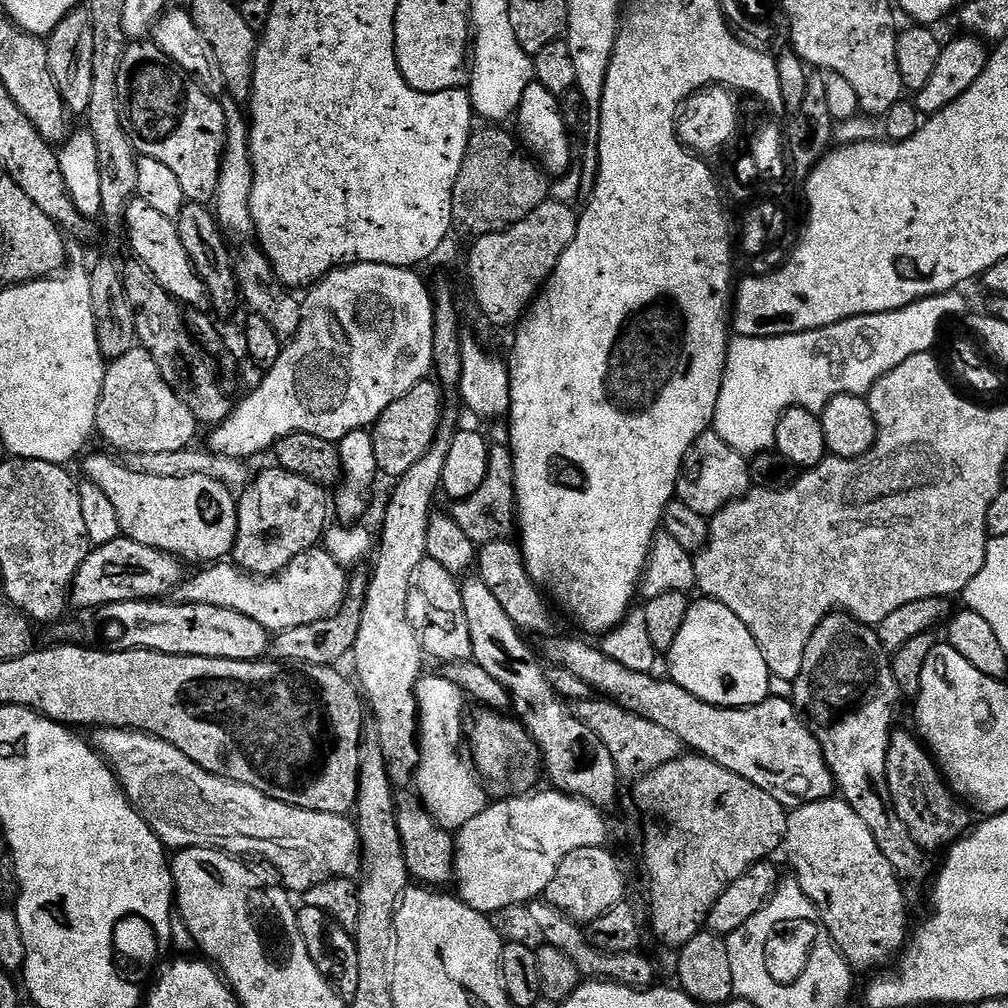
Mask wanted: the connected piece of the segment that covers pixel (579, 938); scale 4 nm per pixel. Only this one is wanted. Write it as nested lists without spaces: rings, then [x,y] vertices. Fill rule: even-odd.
[[[535,900],[529,903],[532,916],[537,924],[537,933],[543,936],[542,939],[547,945],[556,947],[578,968],[581,977],[587,979],[603,979],[611,983],[626,985],[628,987],[649,987],[655,980],[654,968],[651,962],[640,952],[627,952],[626,954],[610,955],[608,952],[601,951],[596,945],[592,944],[587,933],[577,922],[569,919],[564,912],[558,910],[551,904]]]

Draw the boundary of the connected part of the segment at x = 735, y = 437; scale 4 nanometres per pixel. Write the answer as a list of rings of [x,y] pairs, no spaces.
[[[960,290],[943,292],[937,296],[922,298],[902,310],[873,316],[855,316],[834,326],[809,332],[785,336],[736,336],[728,345],[722,390],[718,394],[718,406],[712,419],[712,428],[720,435],[719,443],[751,458],[759,452],[775,449],[780,415],[787,408],[799,406],[819,414],[835,396],[850,394],[867,397],[868,391],[876,385],[878,378],[894,370],[894,366],[902,366],[902,362],[906,362],[906,358],[914,354],[932,352],[935,349],[944,319],[951,312],[964,312],[968,308],[968,300],[962,293]]]

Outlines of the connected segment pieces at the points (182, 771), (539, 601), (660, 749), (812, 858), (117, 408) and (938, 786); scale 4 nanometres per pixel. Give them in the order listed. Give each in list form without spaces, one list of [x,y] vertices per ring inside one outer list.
[[[98,728],[94,736],[96,751],[111,764],[112,771],[128,795],[128,801],[138,810],[138,814],[142,814],[165,849],[216,848],[219,852],[239,854],[244,858],[248,858],[248,855],[265,856],[280,871],[284,879],[283,887],[292,894],[309,892],[325,880],[361,875],[360,836],[356,833],[355,823],[348,816],[295,808],[250,786],[210,774],[202,770],[202,766],[190,762],[190,758],[186,758],[178,746],[170,746],[170,742],[145,732],[134,732],[130,728]]]
[[[507,539],[479,545],[474,568],[480,580],[486,582],[494,598],[498,598],[502,610],[506,610],[510,622],[514,622],[521,632],[531,634],[531,632],[551,630],[552,616],[548,613],[549,601],[545,593],[530,578],[524,565],[524,556],[520,552],[519,543]]]
[[[607,698],[581,700],[575,705],[574,711],[578,719],[586,722],[586,726],[590,726],[590,730],[594,730],[598,738],[602,738],[606,750],[614,754],[621,781],[641,780],[646,774],[650,774],[650,770],[658,770],[685,755],[684,743],[671,730],[665,730],[658,726],[658,722],[650,722],[650,718],[642,718]]]
[[[829,798],[826,800],[809,800],[801,803],[789,815],[788,818],[788,839],[786,841],[786,853],[788,852],[788,860],[792,863],[794,878],[799,882],[800,888],[810,898],[810,902],[820,912],[820,921],[824,923],[824,928],[832,936],[832,941],[836,944],[836,949],[840,951],[841,956],[848,961],[853,969],[872,968],[879,960],[884,960],[887,956],[893,958],[899,957],[903,953],[910,939],[910,924],[908,928],[908,908],[909,901],[904,898],[905,885],[897,878],[894,866],[890,866],[890,862],[886,862],[886,858],[882,855],[882,850],[878,850],[878,842],[874,842],[874,834],[870,834],[870,830],[866,827],[866,822],[862,822],[862,818],[858,818],[858,814],[854,814],[854,810],[842,798]]]
[[[134,347],[130,354],[122,354],[122,358],[111,361],[104,369],[104,385],[102,398],[98,402],[96,415],[96,432],[106,443],[117,448],[121,454],[170,454],[170,450],[182,450],[193,443],[198,425],[194,414],[190,414],[190,406],[178,398],[176,391],[162,378],[158,370],[158,362],[150,358],[145,348]]]
[[[893,731],[886,758],[888,785],[898,818],[906,822],[906,830],[914,834],[914,842],[925,852],[935,854],[939,848],[947,849],[968,835],[974,824],[973,813],[948,787],[931,752],[913,733],[912,736],[908,732]]]

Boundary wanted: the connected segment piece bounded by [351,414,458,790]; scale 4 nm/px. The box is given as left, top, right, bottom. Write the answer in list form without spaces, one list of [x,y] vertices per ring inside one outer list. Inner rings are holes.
[[[452,414],[445,415],[440,421],[440,429],[436,435],[436,441],[430,446],[430,450],[422,456],[422,462],[418,466],[410,466],[404,476],[395,481],[396,489],[388,500],[388,509],[384,512],[384,529],[378,532],[378,547],[374,552],[376,565],[370,568],[368,590],[364,605],[362,606],[362,626],[358,626],[358,642],[354,642],[351,659],[356,660],[356,676],[359,687],[366,697],[367,705],[376,714],[377,724],[374,731],[380,735],[382,754],[388,763],[388,776],[397,789],[413,783],[416,767],[420,765],[420,742],[418,739],[418,692],[422,673],[425,671],[426,657],[420,651],[420,643],[416,637],[414,626],[410,622],[408,603],[410,602],[410,580],[414,578],[414,570],[426,558],[426,530],[430,518],[434,515],[432,499],[436,492],[441,491],[442,469],[446,466],[446,457],[450,454],[450,442],[454,442],[458,431],[456,420]]]

